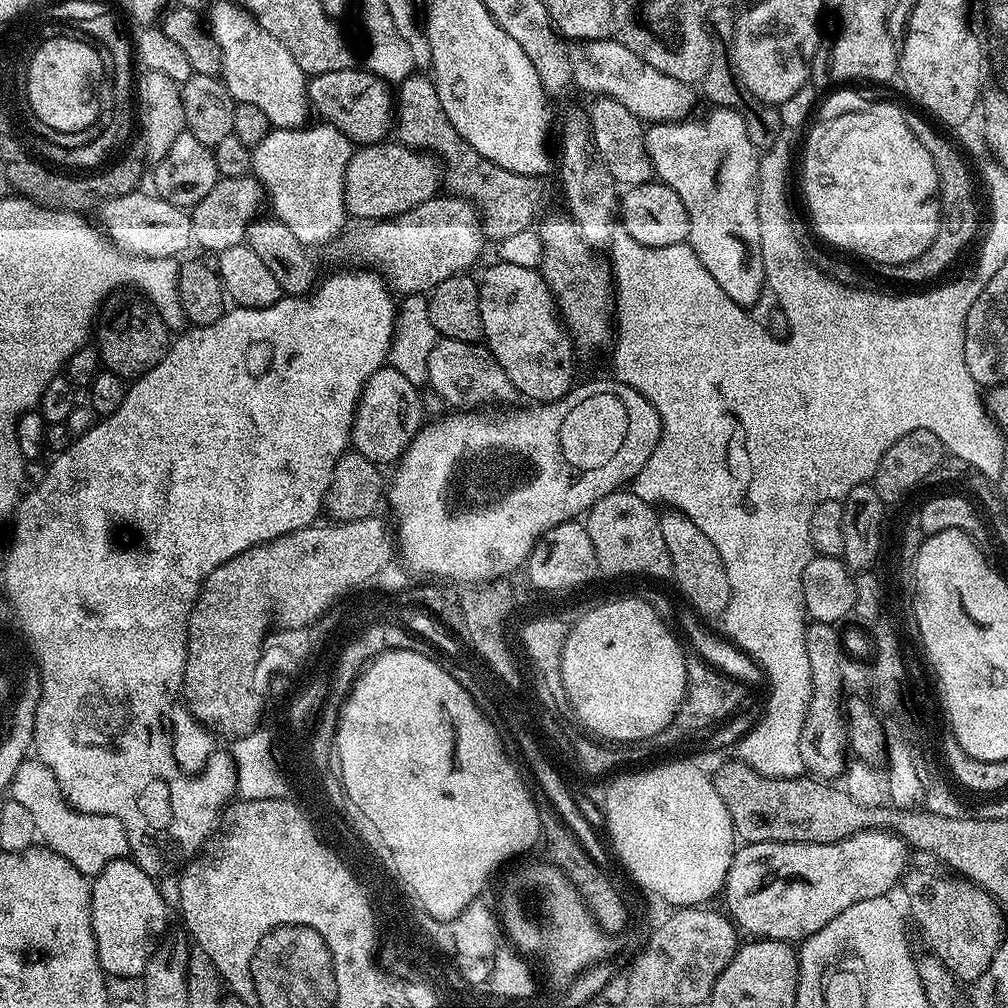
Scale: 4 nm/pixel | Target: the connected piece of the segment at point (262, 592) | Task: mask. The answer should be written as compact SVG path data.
M368 520L344 526L340 530L300 532L262 550L252 547L218 566L207 576L200 589L200 597L196 600L188 623L188 653L182 689L183 699L188 699L188 710L201 724L211 725L217 733L220 731L231 738L244 736L252 729L254 715L266 708L260 700L256 700L256 696L252 696L252 664L256 664L256 644L266 644L272 623L278 620L285 626L289 620L308 620L308 616L316 616L316 612L320 612L320 608L324 608L324 604L328 604L336 592L344 592L348 586L354 586L370 576L384 564L386 556L388 540L384 528L378 520Z

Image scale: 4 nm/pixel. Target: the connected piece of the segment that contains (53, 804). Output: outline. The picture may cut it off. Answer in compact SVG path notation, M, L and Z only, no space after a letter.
M27 758L20 764L8 796L33 815L41 843L66 858L85 877L95 877L110 862L125 859L129 855L128 835L120 819L114 815L86 815L69 808L53 772L39 758Z

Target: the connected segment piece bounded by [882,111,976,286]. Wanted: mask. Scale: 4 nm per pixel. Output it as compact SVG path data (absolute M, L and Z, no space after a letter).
M919 111L916 112L907 113L906 126L910 126L910 130L916 132L918 142L922 142L922 146L930 150L930 158L934 158L934 166L940 179L940 225L938 234L934 234L934 242L930 242L930 246L926 246L926 250L922 250L918 258L905 264L883 265L882 272L892 280L905 280L908 284L916 284L912 286L924 286L932 282L927 280L942 275L959 258L960 251L975 238L976 196L972 193L972 176L968 173L963 158L956 153L955 146L942 133L932 131L933 125Z

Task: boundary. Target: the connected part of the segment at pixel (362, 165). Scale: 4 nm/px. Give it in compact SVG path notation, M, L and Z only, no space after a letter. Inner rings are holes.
M393 142L365 144L352 153L344 175L344 205L348 207L349 217L357 216L360 222L391 220L403 212L414 210L422 202L431 200L442 188L442 164L435 155L424 150L407 148L406 145Z

